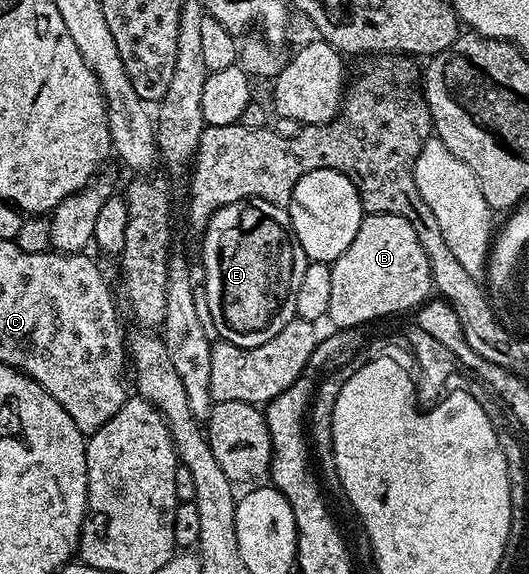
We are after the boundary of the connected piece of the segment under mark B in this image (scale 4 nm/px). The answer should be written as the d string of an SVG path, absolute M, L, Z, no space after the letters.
M388 213L366 214L357 227L357 235L353 235L353 243L345 247L345 251L336 261L330 262L331 278L333 283L329 286L329 311L326 320L332 321L335 329L355 329L366 321L375 321L378 317L387 317L390 313L403 313L414 310L432 296L431 267L421 247L421 239L417 239L417 231L401 219L401 215Z

